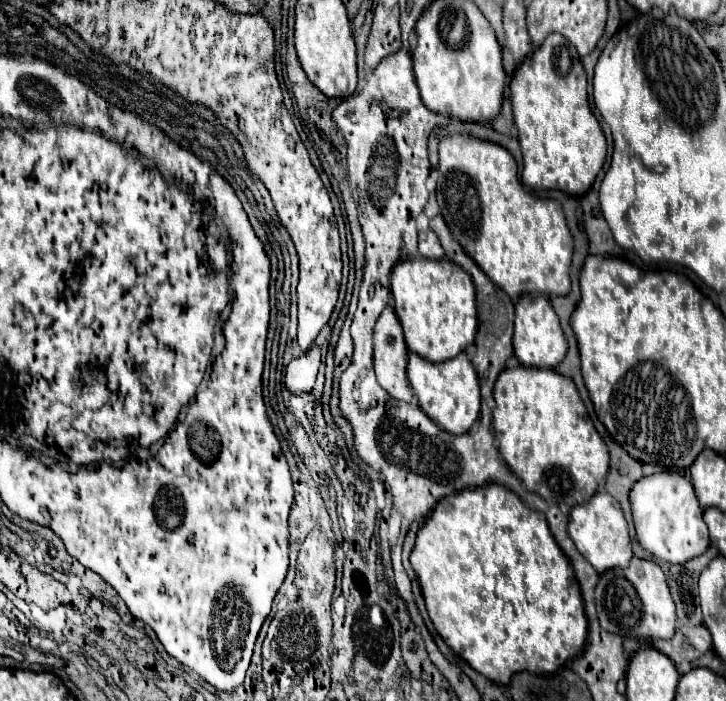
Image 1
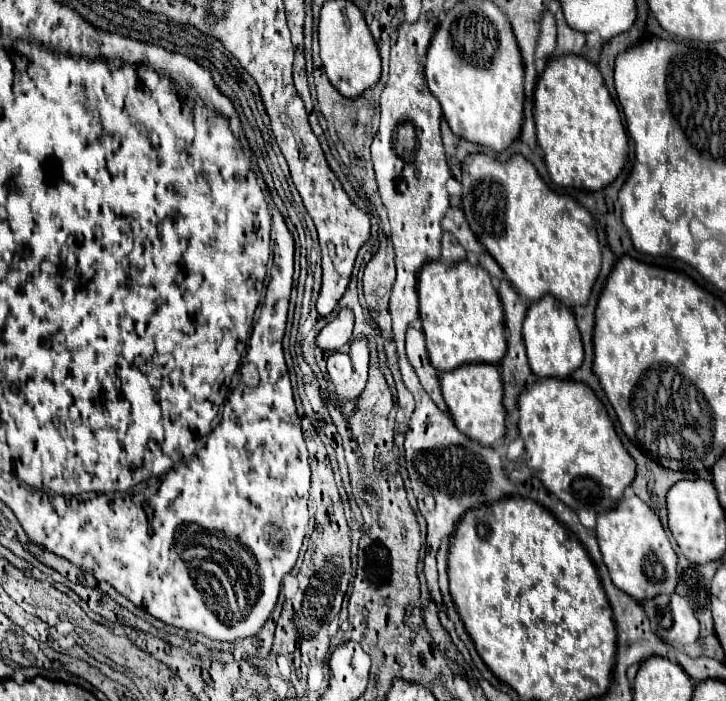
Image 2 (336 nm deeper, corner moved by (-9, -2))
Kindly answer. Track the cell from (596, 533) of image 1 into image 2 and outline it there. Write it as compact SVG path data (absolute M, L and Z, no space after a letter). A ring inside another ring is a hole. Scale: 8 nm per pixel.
M623 498L617 502L617 506L597 514L595 534L603 562L619 590L635 600L673 592L677 584L677 554L667 540L659 516L641 498Z

